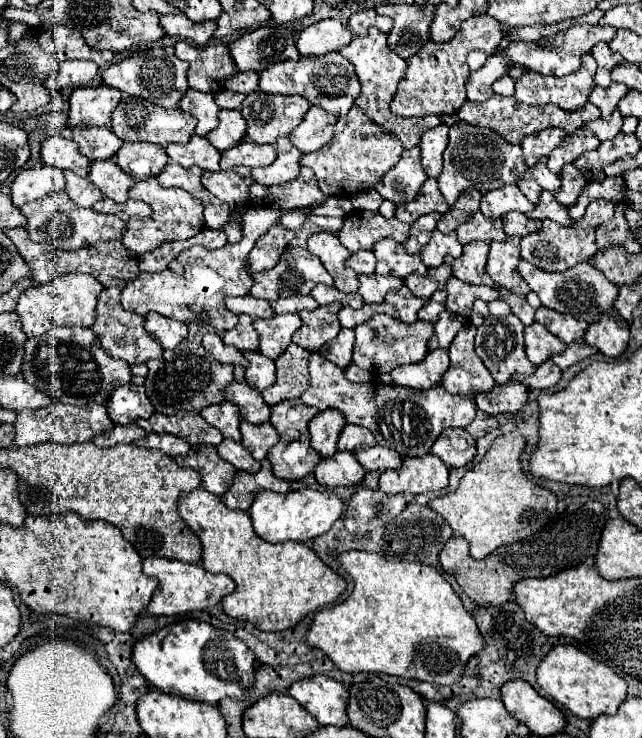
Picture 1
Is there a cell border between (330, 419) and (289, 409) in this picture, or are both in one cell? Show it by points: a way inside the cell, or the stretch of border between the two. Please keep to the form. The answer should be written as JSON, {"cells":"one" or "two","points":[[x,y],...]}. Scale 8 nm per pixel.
{"cells":"two","points":[[320,411],[309,422],[308,429],[311,448],[322,459]]}

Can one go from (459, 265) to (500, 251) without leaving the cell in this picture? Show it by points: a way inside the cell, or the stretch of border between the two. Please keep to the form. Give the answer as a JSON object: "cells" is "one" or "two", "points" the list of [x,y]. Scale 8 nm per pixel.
{"cells":"two","points":[[490,244],[490,252],[486,263],[486,271],[487,274],[489,274],[489,276],[493,279],[493,282],[495,282],[497,287]]}

